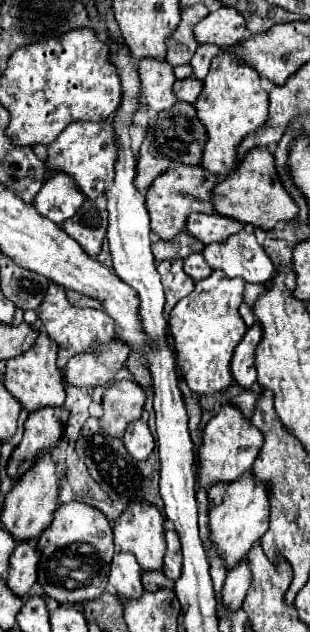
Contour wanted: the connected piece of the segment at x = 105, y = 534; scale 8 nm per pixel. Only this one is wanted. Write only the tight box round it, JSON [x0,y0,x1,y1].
[37,502,115,604]

